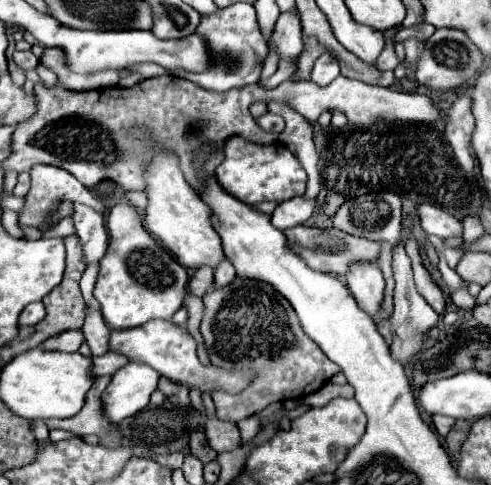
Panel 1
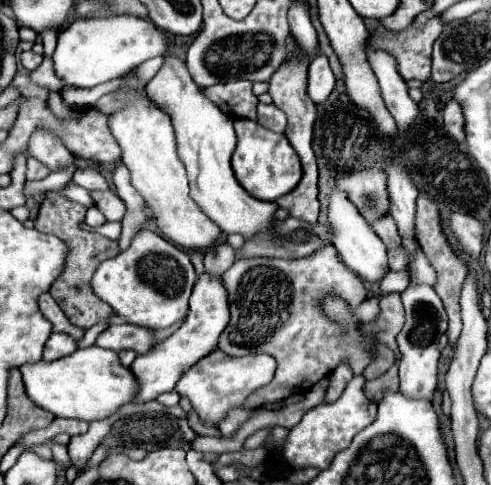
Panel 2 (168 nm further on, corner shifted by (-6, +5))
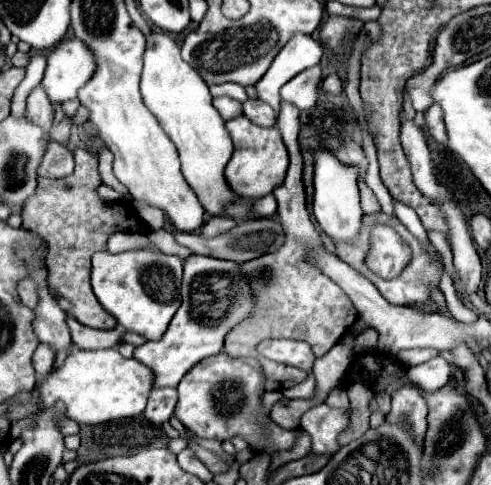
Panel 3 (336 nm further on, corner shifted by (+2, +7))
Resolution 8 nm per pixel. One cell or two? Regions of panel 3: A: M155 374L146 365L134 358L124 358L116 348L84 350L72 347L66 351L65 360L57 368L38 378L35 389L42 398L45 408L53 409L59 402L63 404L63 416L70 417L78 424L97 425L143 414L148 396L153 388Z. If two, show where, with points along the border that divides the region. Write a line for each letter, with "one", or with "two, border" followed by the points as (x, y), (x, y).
A: one

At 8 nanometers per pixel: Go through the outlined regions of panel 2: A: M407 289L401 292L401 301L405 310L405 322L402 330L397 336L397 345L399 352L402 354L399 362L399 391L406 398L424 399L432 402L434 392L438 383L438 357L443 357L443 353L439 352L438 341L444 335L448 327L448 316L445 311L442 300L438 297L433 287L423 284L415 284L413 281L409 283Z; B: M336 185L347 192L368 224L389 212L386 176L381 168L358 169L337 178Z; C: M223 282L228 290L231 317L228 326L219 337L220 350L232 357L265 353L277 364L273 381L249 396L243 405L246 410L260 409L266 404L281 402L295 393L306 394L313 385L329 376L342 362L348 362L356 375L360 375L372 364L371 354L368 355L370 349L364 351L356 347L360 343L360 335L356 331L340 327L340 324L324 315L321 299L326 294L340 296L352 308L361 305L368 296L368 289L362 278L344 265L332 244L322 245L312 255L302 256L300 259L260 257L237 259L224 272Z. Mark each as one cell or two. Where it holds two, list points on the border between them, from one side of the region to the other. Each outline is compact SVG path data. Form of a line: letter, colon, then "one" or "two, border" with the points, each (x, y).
A: one
B: one
C: one

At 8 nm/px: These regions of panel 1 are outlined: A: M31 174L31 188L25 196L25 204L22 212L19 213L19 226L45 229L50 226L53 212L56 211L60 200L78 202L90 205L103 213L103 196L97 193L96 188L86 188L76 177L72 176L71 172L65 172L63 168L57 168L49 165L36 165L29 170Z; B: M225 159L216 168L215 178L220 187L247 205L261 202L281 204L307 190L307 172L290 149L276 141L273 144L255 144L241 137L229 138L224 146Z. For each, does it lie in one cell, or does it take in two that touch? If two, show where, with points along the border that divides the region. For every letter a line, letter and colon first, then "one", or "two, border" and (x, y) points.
A: one
B: one

